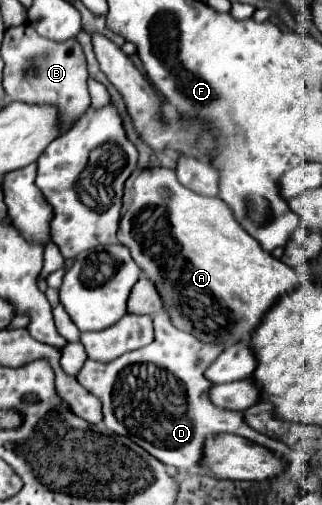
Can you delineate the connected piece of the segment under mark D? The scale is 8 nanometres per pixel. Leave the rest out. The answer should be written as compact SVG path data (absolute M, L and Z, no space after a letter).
M167 311L157 313L153 325L155 341L147 347L123 353L111 363L97 363L87 359L77 373L77 381L101 399L105 427L117 435L129 437L147 453L155 455L155 459L177 469L201 467L205 441L219 433L233 433L251 439L253 443L279 451L287 461L291 461L293 449L253 431L243 419L245 413L221 411L211 403L209 391L213 383L205 377L205 369L217 359L217 355L223 351L223 345L199 343L195 335L179 331L171 323Z

